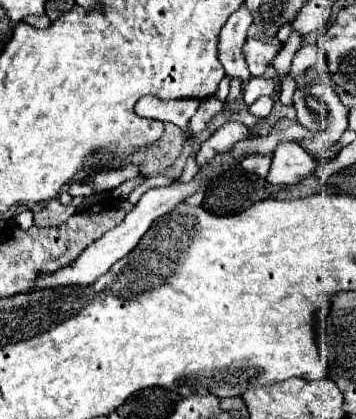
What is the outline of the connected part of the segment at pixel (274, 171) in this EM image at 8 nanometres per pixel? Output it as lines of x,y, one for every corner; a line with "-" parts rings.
283,142
273,152
271,170
267,176
269,184
297,184
317,168
317,162
295,142

